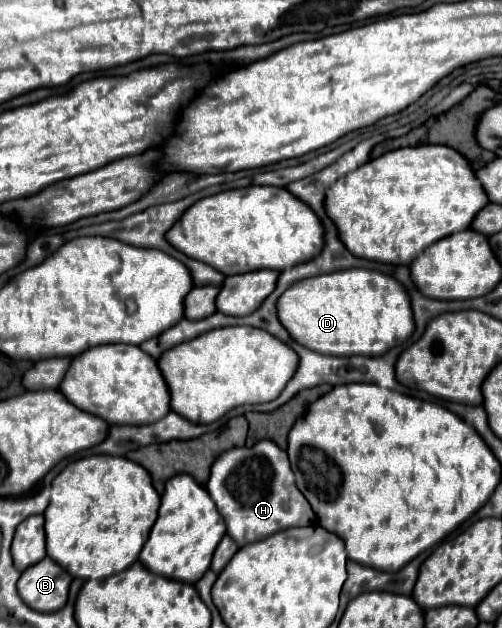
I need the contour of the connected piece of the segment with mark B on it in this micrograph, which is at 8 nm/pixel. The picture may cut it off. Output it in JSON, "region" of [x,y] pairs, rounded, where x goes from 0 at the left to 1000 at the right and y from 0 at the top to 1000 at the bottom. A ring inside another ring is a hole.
{"region":[[[86,889],[42,914],[34,939],[54,965],[78,975],[110,975],[129,965],[141,924],[145,920],[114,895]]]}

